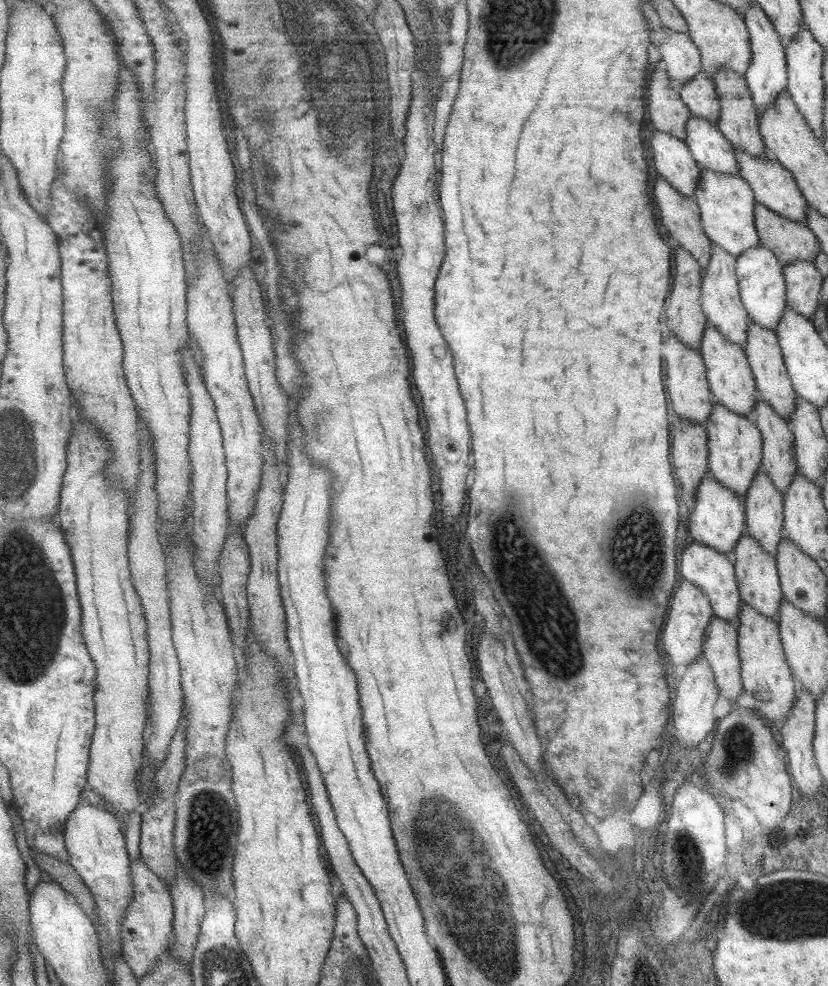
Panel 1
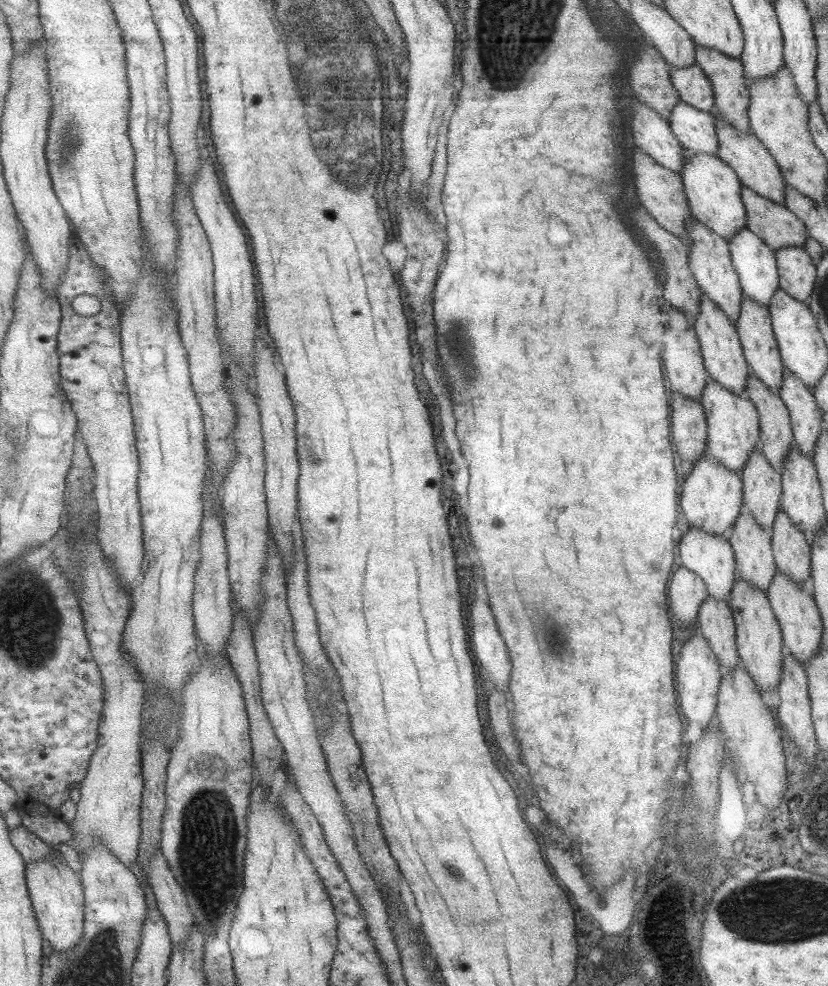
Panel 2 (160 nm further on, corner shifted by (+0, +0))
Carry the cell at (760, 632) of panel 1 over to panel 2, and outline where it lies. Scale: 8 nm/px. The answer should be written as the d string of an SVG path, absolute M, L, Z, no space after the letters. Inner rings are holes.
M735 576L725 601L734 618L736 651L740 663L756 682L759 694L769 692L766 690L775 688L780 679L783 642L779 623L776 621L766 593Z

